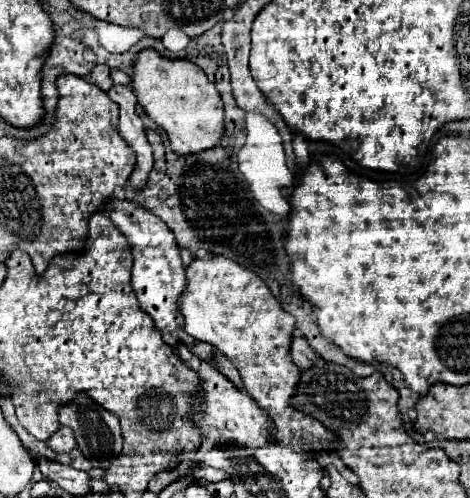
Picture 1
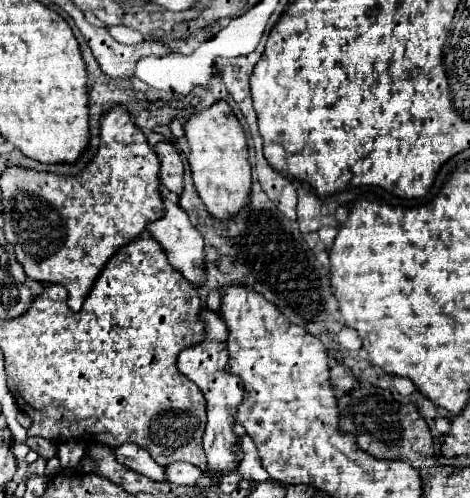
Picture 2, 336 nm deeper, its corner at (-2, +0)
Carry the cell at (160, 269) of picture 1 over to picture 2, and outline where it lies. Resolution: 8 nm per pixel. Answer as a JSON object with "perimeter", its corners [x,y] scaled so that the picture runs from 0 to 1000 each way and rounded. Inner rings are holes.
{"perimeter":[[[434,618],[426,627],[426,647],[434,647],[434,655],[438,655],[438,679],[426,691],[387,703],[379,711],[374,739],[396,759],[404,759],[430,783],[430,791],[438,799],[438,811],[443,811],[443,847],[438,847],[438,867],[434,867],[434,908],[443,920],[438,956],[451,968],[468,968],[468,960],[481,960],[506,936],[506,912],[502,912],[506,876],[498,867],[498,847],[502,847],[498,831],[515,807],[519,783],[515,783],[515,767],[511,767],[511,759],[502,759],[502,751],[477,747],[481,731],[485,731],[485,703],[481,703],[485,659],[481,659],[472,635]]]}

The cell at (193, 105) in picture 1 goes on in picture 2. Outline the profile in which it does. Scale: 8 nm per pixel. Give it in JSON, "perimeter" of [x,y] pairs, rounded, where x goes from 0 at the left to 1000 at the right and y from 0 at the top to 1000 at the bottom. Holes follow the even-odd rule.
{"perimeter":[[[468,201],[417,229],[404,229],[391,249],[391,277],[404,297],[400,329],[409,341],[409,361],[443,426],[468,442],[502,430],[528,406],[536,353],[523,273],[489,213]]]}

